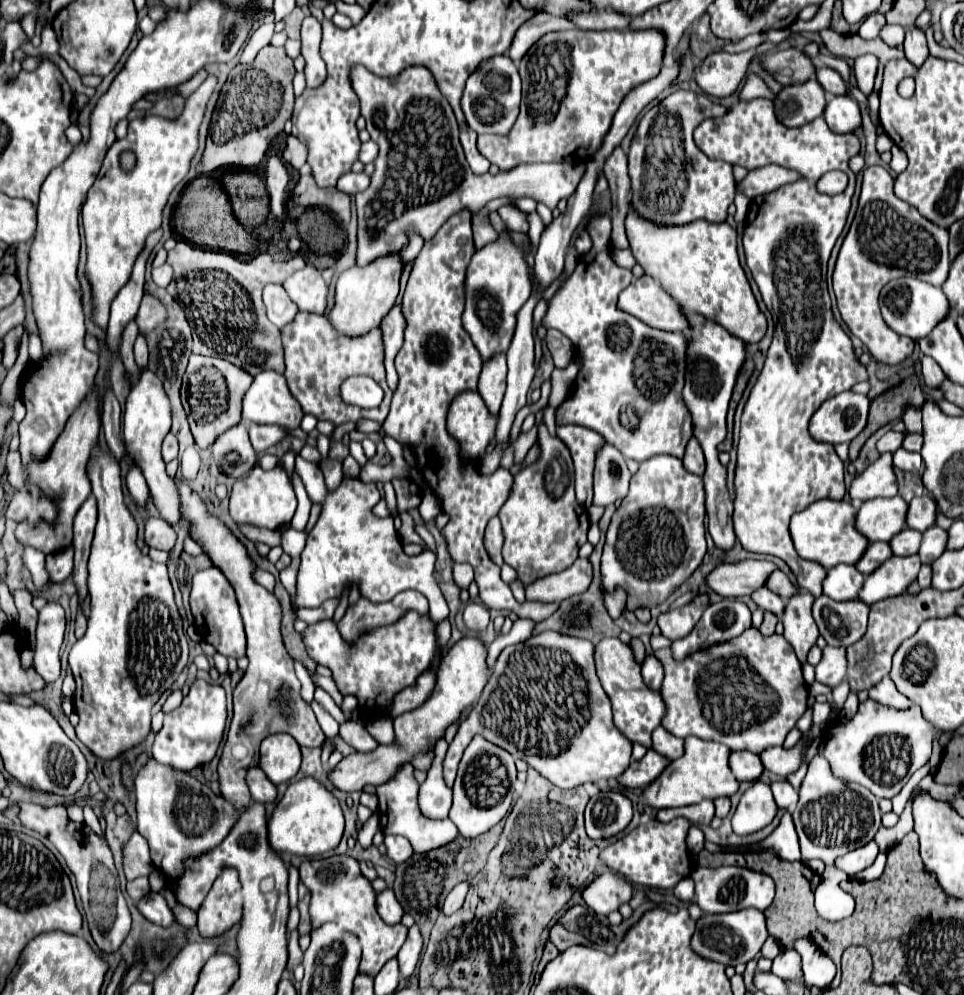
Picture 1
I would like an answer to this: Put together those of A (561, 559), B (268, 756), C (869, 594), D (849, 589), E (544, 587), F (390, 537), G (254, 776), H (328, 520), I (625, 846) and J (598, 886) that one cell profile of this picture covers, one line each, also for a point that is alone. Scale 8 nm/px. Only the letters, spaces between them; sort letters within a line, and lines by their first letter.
A
B
C
D
E
F H
G
I
J

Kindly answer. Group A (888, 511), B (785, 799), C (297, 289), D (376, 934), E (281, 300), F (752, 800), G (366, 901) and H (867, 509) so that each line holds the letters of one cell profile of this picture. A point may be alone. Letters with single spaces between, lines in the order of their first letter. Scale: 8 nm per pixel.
A H
B
C
D G
E
F

